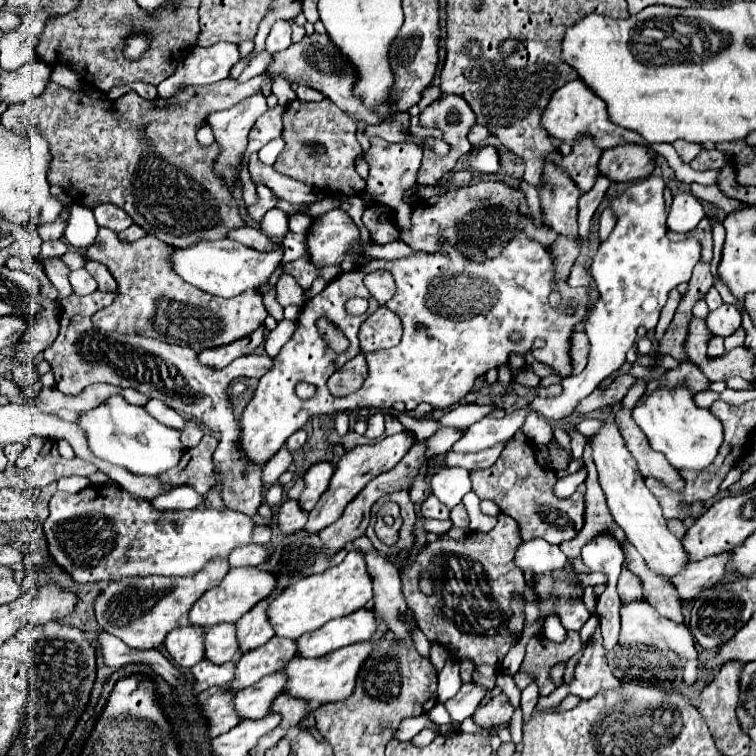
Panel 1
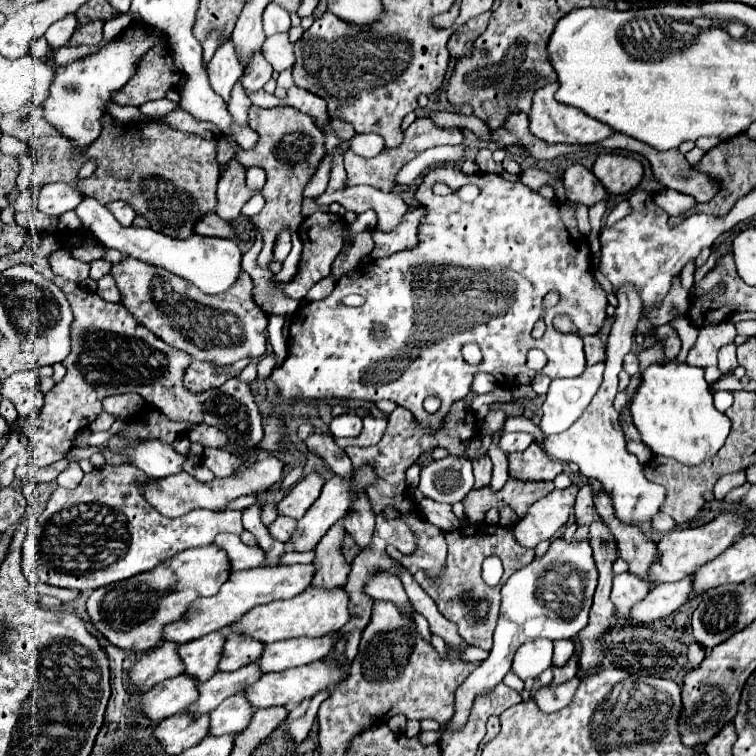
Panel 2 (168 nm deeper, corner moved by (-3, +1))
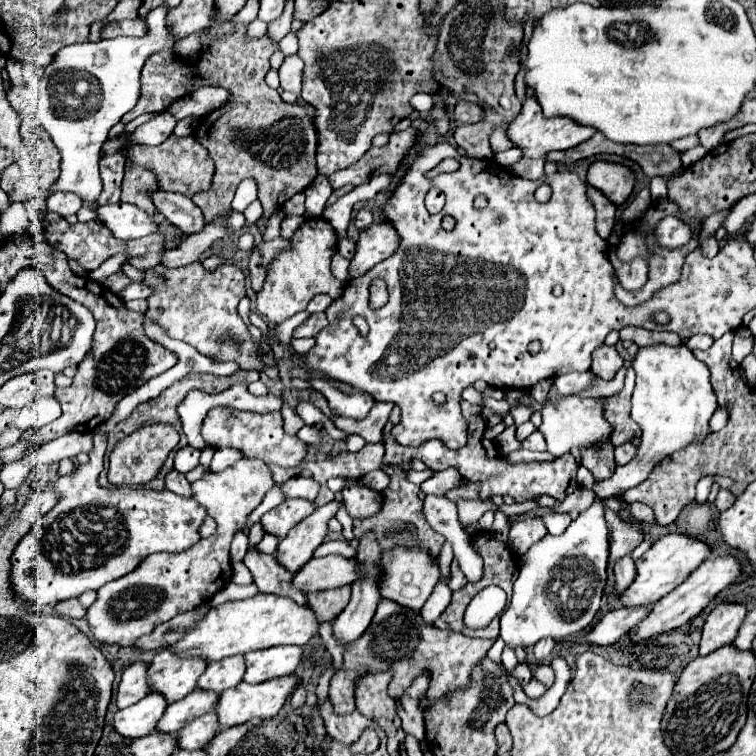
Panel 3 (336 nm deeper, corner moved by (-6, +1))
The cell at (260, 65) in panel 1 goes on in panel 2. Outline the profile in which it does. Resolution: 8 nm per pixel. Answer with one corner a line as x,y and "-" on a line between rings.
288,34
266,38
262,46
262,54
276,72
290,70
294,66
294,50
292,50
292,44
288,42

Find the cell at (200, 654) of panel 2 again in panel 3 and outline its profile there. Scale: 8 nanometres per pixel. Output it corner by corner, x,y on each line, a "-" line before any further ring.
163,648
147,668
147,684
151,684
151,692
161,694
167,704
173,704
197,688
197,678
205,668
205,660
181,658

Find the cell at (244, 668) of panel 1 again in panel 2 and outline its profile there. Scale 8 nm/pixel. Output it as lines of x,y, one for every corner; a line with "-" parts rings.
258,662
246,664
244,668
236,672
216,672
210,680
202,682
200,688
200,698
188,706
186,712
190,714
208,714
212,708
222,704
228,696
242,692
248,688
248,684
254,684
262,676

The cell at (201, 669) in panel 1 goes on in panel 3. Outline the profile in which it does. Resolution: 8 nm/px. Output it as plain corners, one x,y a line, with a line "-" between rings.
147,694
133,706
119,710
113,718
113,728
125,738
141,738
155,730
155,724
163,716
167,702
161,694

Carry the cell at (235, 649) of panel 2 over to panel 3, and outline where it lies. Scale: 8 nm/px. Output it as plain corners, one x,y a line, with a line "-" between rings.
229,656
219,662
209,662
207,670
197,680
197,688
221,694
223,690
239,684
243,680
243,672
245,672
243,656

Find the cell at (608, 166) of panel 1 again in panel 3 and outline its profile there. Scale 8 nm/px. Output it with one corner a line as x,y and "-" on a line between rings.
593,162
587,172
587,184
597,188
613,204
625,204
633,192
635,176
623,164
613,162

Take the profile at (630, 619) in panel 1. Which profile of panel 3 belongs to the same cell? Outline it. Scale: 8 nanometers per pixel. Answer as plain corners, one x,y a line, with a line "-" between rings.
629,554
619,558
619,562
615,562
615,566
613,566
613,574
615,574
615,590
623,592
635,578
633,558

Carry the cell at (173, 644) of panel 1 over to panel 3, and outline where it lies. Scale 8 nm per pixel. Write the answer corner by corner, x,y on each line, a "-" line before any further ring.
135,662
125,668
123,678
117,686
117,708
119,710
139,702
143,696
149,694
145,672
147,672
147,666
143,662

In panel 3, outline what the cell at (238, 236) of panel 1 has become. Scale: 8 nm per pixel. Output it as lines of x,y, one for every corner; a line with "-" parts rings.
155,190
151,200
155,204
155,210
163,214
183,234
195,234
203,230
203,214
195,204
191,204
187,196
165,192
165,190

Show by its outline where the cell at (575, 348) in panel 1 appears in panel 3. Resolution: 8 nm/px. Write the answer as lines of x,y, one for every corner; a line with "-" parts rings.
599,346
595,352
593,352
593,366
591,370
603,378
603,380
611,380
617,370
623,366
623,358
619,356
619,352
611,346

